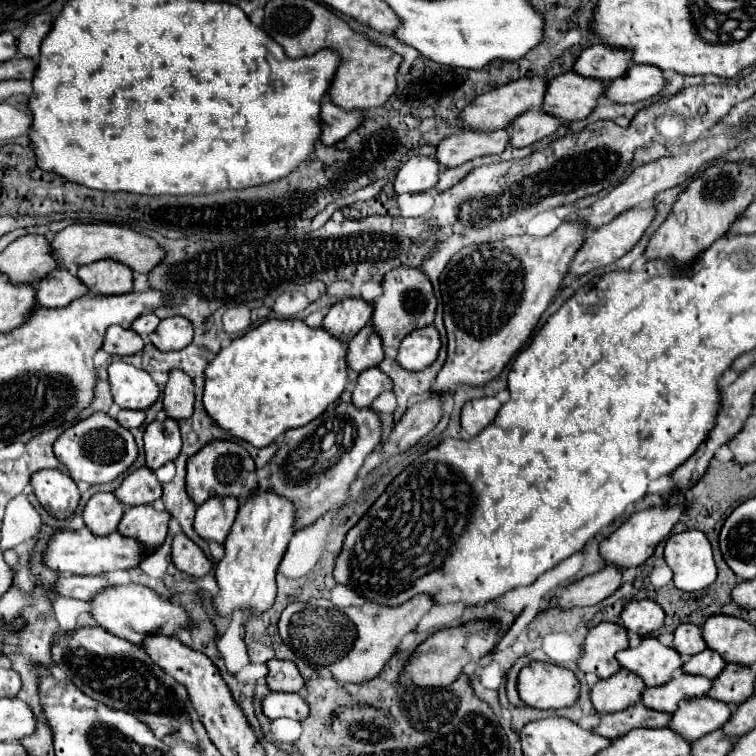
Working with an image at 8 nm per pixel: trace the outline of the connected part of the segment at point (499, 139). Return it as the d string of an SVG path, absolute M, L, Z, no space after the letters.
M465 128L459 134L453 134L441 140L435 156L443 168L455 168L477 156L501 154L507 144L509 144L507 130L483 132L483 130Z

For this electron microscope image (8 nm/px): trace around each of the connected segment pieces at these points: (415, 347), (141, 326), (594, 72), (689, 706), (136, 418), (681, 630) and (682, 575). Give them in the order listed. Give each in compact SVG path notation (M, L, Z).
M425 326L413 330L409 336L403 338L395 360L405 370L421 370L433 364L439 348L441 348L439 332L435 330L435 326Z
M149 312L149 314L143 314L143 316L139 316L133 324L131 324L131 330L135 330L137 334L141 334L141 336L147 336L147 334L151 334L151 332L155 332L155 328L157 328L157 324L159 324L161 320L153 314L153 312Z
M595 44L581 52L573 70L587 78L599 78L609 82L627 72L631 58L633 52L629 48L611 48L609 44Z
M701 696L697 700L683 700L673 712L673 718L667 728L685 740L693 742L717 728L721 728L731 716L731 708L719 700Z
M121 410L121 412L117 414L117 422L119 422L123 428L127 428L127 430L139 428L139 426L145 422L145 412L125 412L125 410Z
M679 624L675 630L673 648L681 656L693 656L693 654L703 652L707 648L707 644L701 636L701 628L697 628L695 624Z
M699 530L673 534L665 542L663 556L673 570L673 582L679 590L695 592L713 584L717 578L711 544Z

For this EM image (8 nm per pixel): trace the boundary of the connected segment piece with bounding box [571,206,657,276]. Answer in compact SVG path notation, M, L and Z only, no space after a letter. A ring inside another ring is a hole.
M647 206L647 208L631 208L623 214L619 214L615 220L611 220L609 224L587 232L583 246L579 248L579 252L575 254L573 262L571 262L571 274L573 276L581 276L587 274L591 270L603 268L607 264L613 264L615 260L619 260L621 256L625 256L635 244L637 240L643 236L643 232L649 228L649 224L653 222L653 218L657 216L657 208L655 206Z

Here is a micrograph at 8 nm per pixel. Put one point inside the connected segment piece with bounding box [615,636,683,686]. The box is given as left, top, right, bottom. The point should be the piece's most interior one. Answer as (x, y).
(654, 663)

